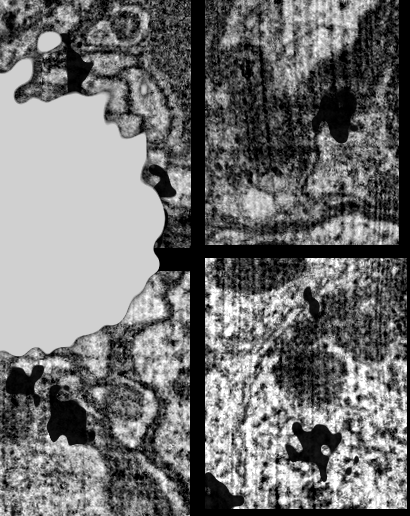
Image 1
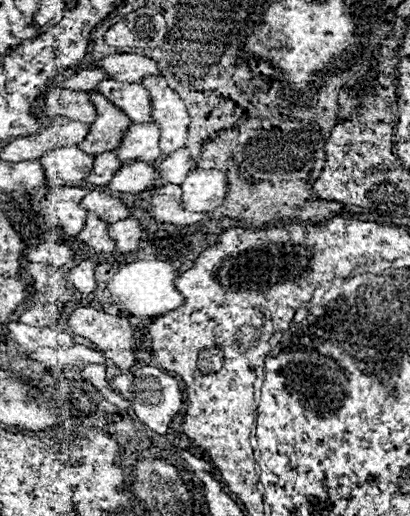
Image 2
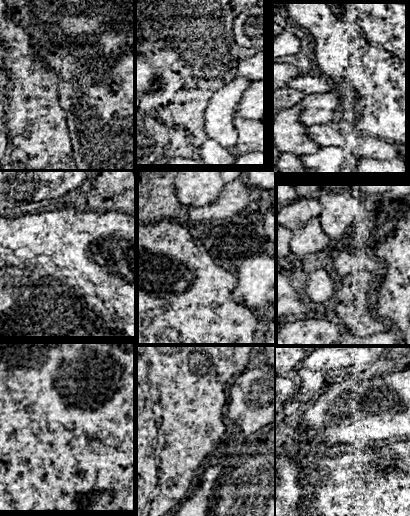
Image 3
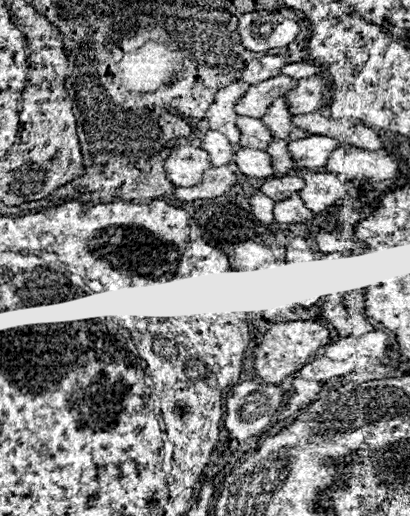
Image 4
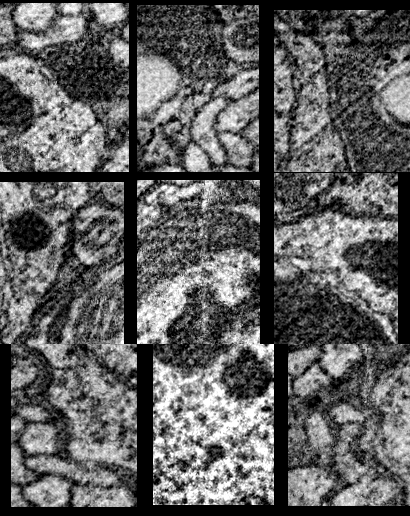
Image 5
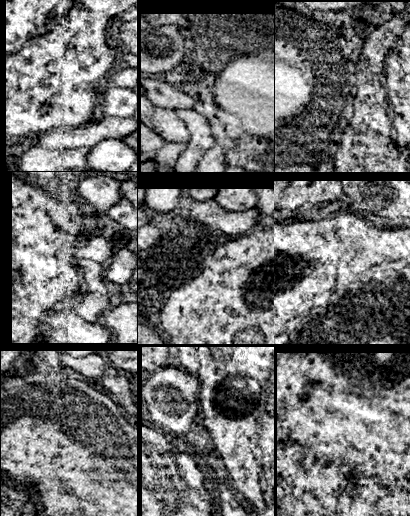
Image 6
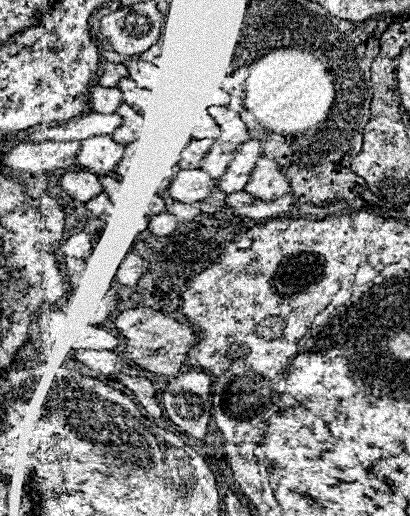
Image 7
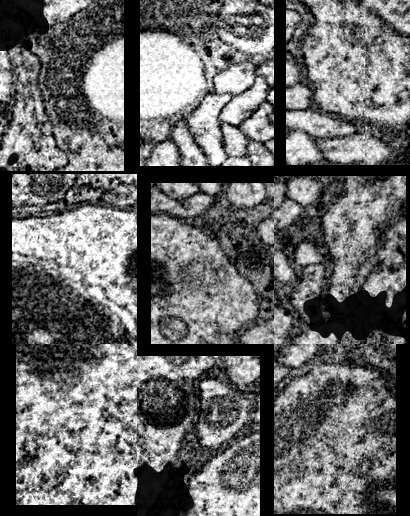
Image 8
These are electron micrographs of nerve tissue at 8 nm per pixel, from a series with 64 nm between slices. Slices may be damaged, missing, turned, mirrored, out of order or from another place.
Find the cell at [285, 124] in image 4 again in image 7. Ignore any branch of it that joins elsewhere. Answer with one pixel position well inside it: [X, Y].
[134, 126]

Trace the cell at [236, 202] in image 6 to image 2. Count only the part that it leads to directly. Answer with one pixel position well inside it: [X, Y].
[203, 191]

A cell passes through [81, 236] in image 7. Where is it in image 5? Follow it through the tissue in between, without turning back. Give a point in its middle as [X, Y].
[339, 414]

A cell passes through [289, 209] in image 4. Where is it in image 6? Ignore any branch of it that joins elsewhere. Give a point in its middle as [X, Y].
[127, 216]

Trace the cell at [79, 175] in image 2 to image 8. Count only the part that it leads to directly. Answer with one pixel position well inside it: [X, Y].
[298, 150]

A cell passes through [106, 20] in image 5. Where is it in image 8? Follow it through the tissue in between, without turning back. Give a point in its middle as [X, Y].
[247, 190]

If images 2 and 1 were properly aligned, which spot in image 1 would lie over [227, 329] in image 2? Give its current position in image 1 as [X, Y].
[223, 328]

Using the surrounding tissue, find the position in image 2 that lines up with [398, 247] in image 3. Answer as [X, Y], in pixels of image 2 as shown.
[12, 239]

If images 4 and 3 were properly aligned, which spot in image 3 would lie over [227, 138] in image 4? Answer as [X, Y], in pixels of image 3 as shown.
[218, 144]

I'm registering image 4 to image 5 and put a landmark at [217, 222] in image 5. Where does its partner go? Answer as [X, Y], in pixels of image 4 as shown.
[375, 395]

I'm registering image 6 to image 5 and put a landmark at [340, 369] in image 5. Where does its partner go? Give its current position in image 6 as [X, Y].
[94, 206]

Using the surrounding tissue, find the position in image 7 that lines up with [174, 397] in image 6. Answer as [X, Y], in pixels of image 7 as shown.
[189, 401]

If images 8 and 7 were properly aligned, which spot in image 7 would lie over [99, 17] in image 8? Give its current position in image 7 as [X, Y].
[320, 25]

